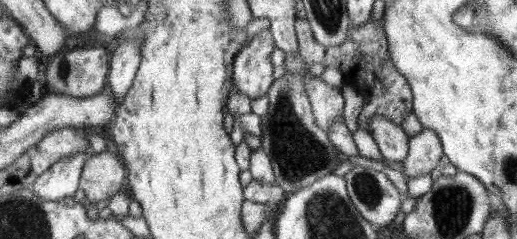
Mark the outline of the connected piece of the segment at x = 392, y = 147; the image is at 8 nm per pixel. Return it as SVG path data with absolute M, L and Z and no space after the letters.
M374 116L370 122L370 128L366 130L376 146L380 148L380 154L384 156L384 162L404 162L408 156L408 136L402 132L398 124L394 124L388 118Z

